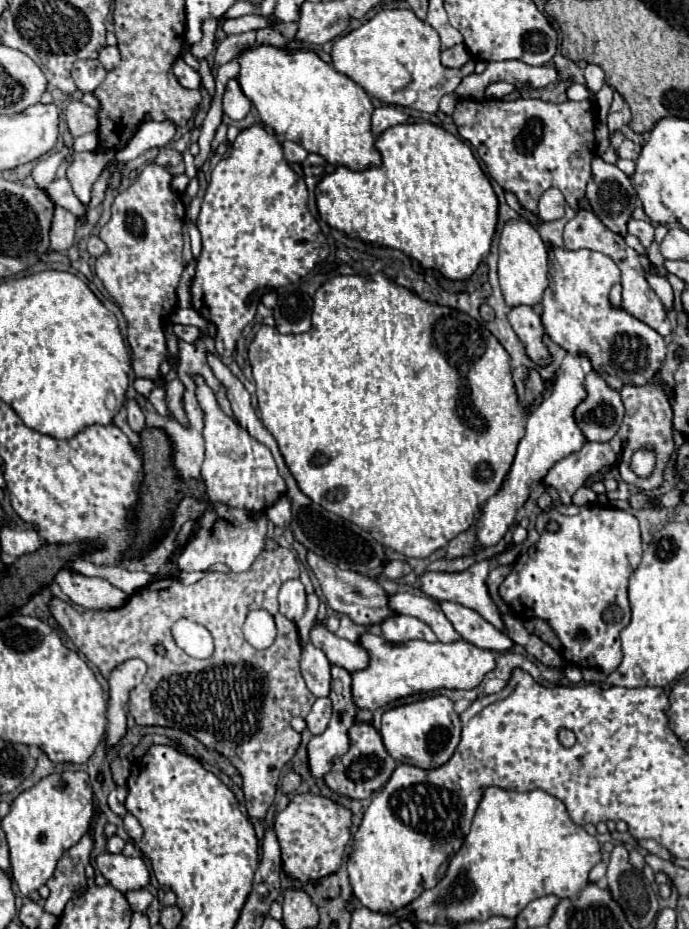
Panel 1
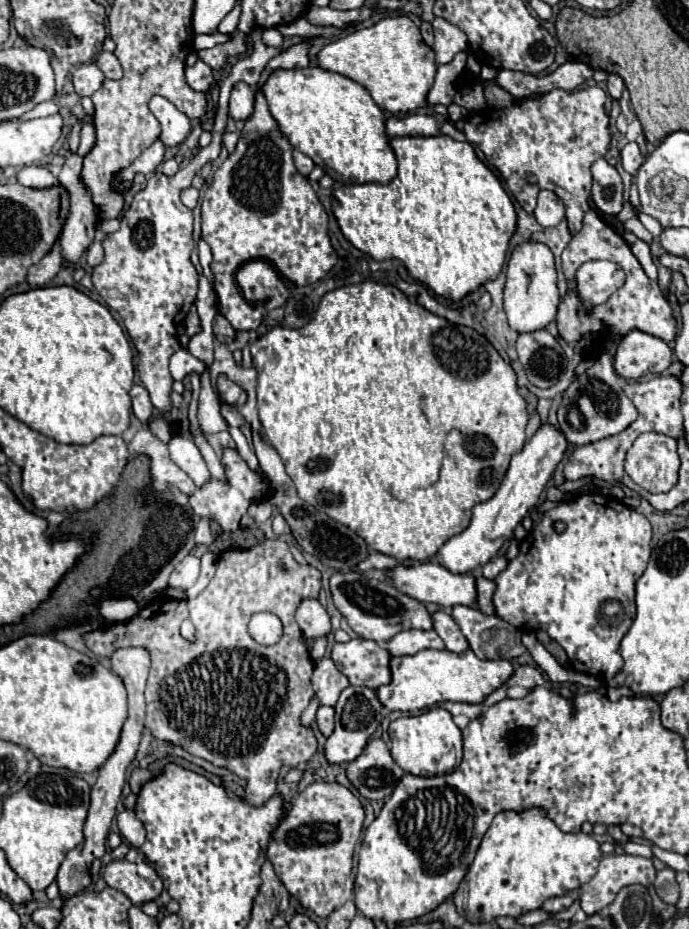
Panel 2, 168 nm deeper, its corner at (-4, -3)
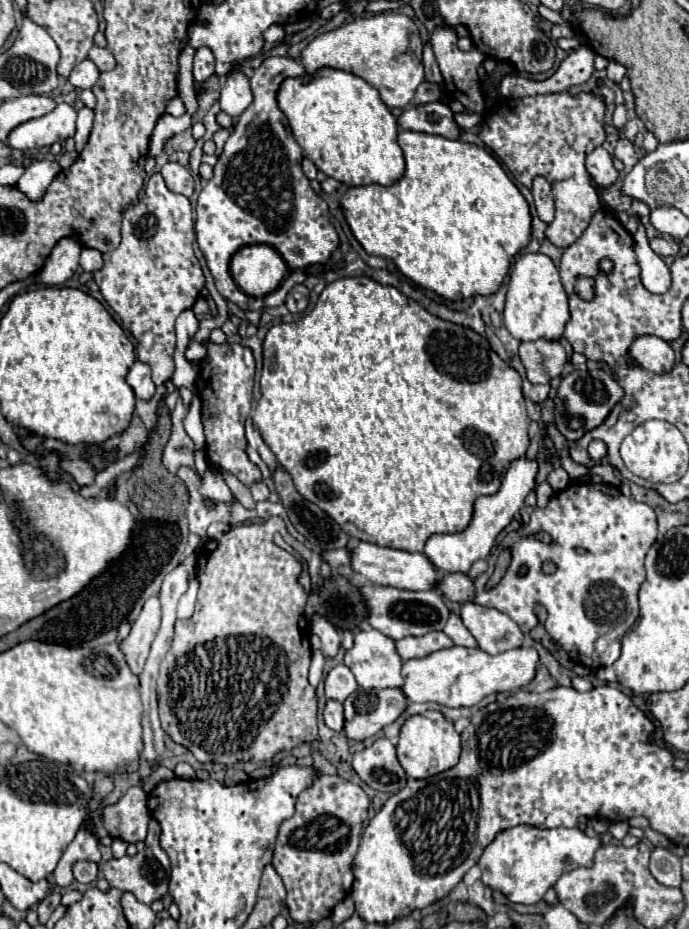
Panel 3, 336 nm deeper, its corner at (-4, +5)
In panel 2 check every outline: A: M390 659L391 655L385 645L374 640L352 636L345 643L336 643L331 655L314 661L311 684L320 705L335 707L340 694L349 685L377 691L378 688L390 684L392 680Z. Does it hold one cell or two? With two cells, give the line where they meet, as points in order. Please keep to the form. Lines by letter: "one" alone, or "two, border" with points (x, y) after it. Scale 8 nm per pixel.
A: two, border (329, 655), (339, 670), (350, 684)

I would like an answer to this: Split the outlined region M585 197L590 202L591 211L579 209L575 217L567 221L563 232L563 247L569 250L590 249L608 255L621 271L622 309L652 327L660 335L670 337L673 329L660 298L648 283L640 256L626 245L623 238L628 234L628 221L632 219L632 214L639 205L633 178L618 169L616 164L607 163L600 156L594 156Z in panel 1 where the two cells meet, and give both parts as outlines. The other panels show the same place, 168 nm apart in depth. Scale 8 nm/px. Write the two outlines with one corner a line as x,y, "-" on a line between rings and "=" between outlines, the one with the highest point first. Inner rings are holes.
594,156
585,197
590,202
591,211
605,227
621,236
628,234
628,221
632,219
632,214
639,205
633,178
618,169
616,164
607,163
600,156
=
579,209
577,210
575,217
572,217
570,221
567,221
563,232
563,247
569,250
590,249
608,255
621,271
620,284
622,285
622,309
628,311
630,315
646,323
649,327
652,327
652,329
660,333
660,335
667,338
672,335
673,329
671,329
670,321
668,317
666,317
667,313
664,310
660,298
648,283
645,270
640,262
640,256
638,256
638,253
636,253
634,249
631,249
626,245
623,236
618,235
617,233
610,231
608,227
605,227
600,219
594,215
593,211

